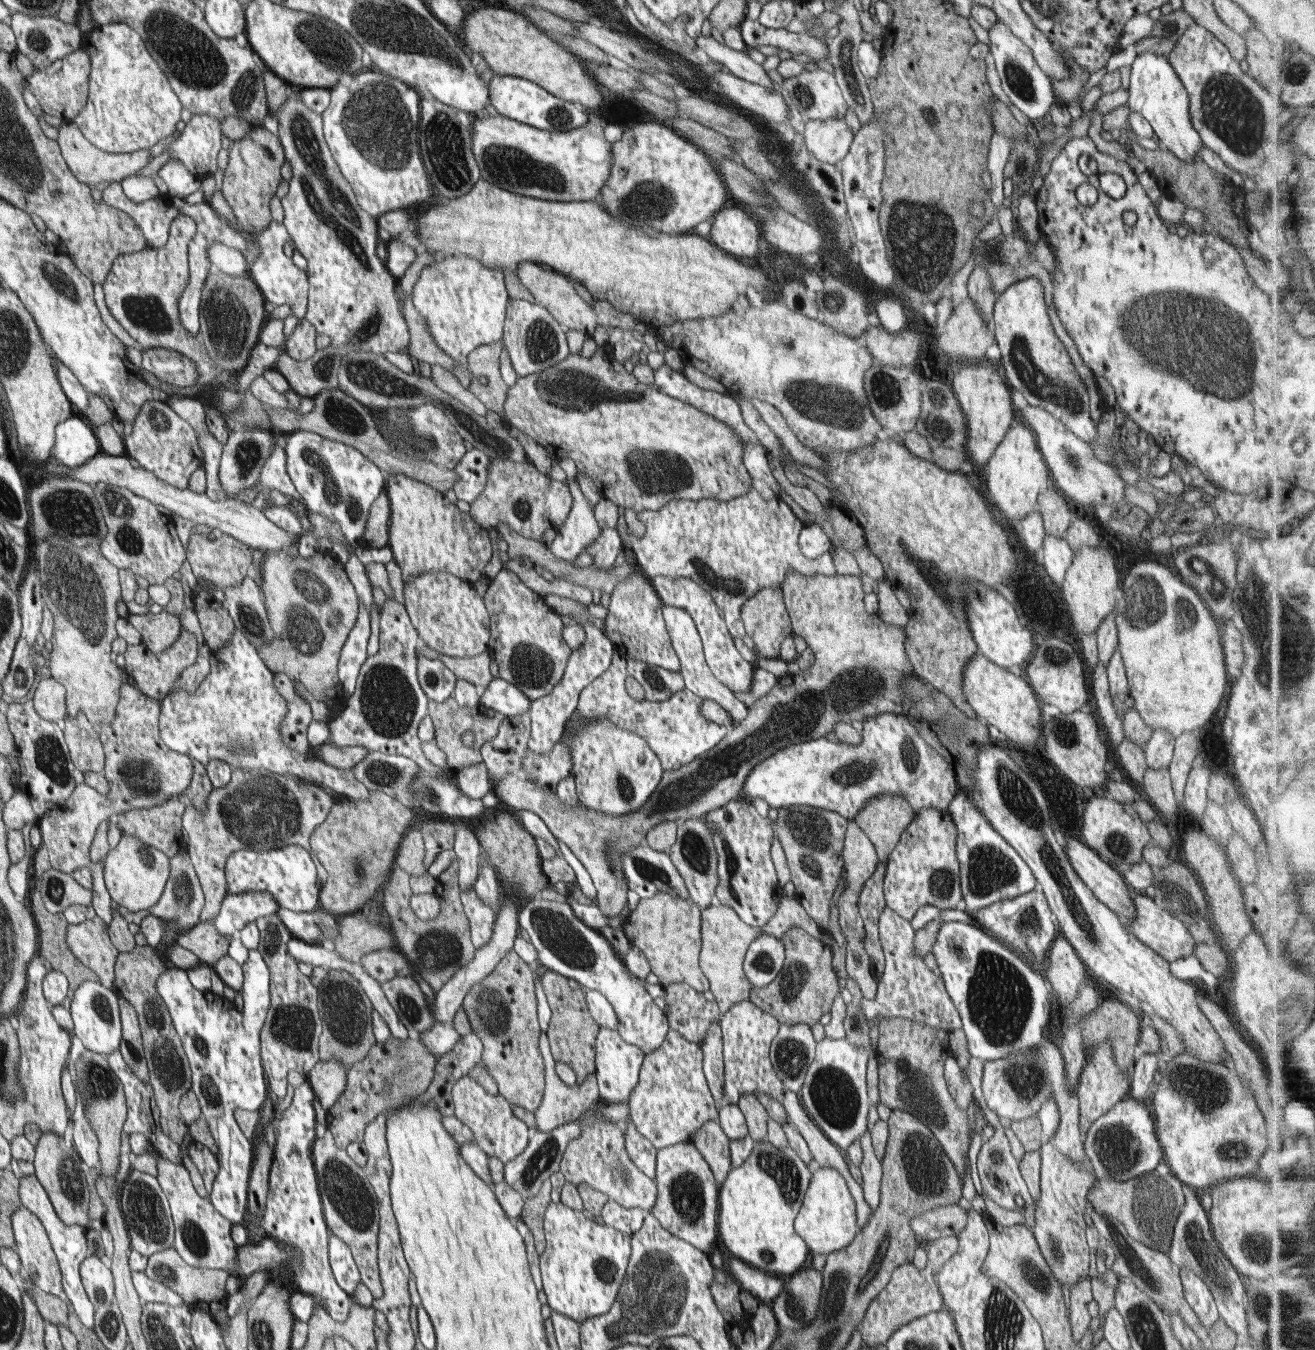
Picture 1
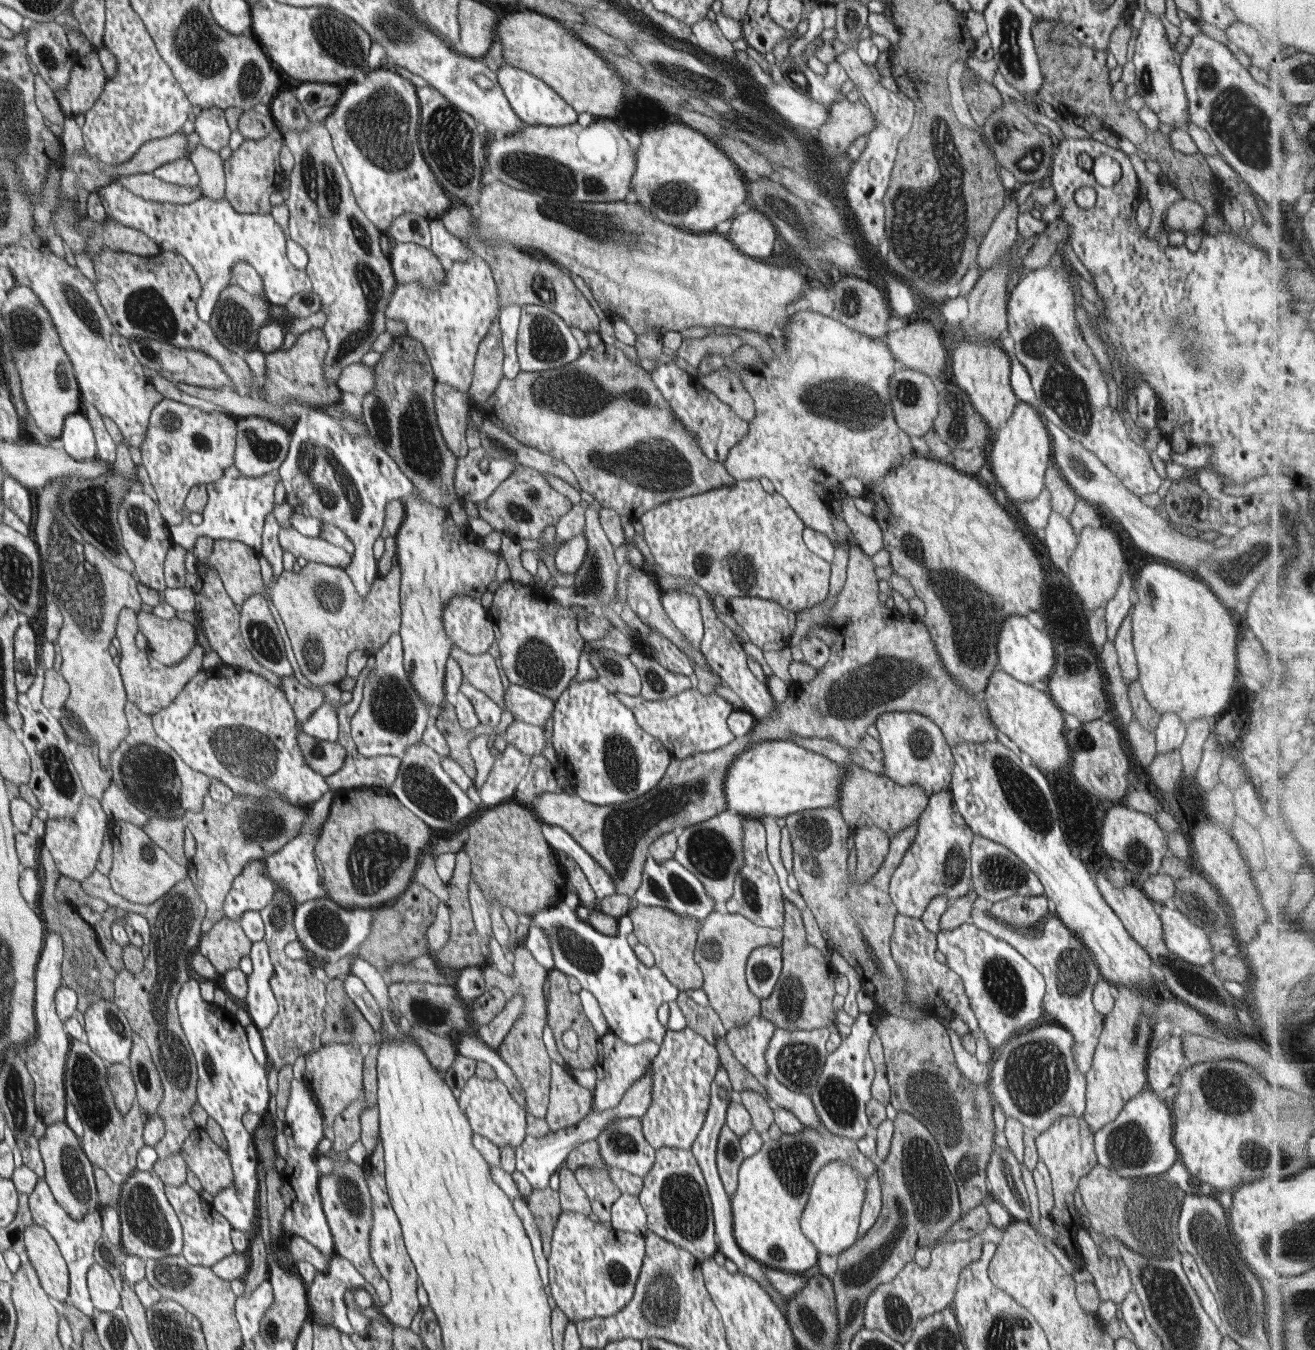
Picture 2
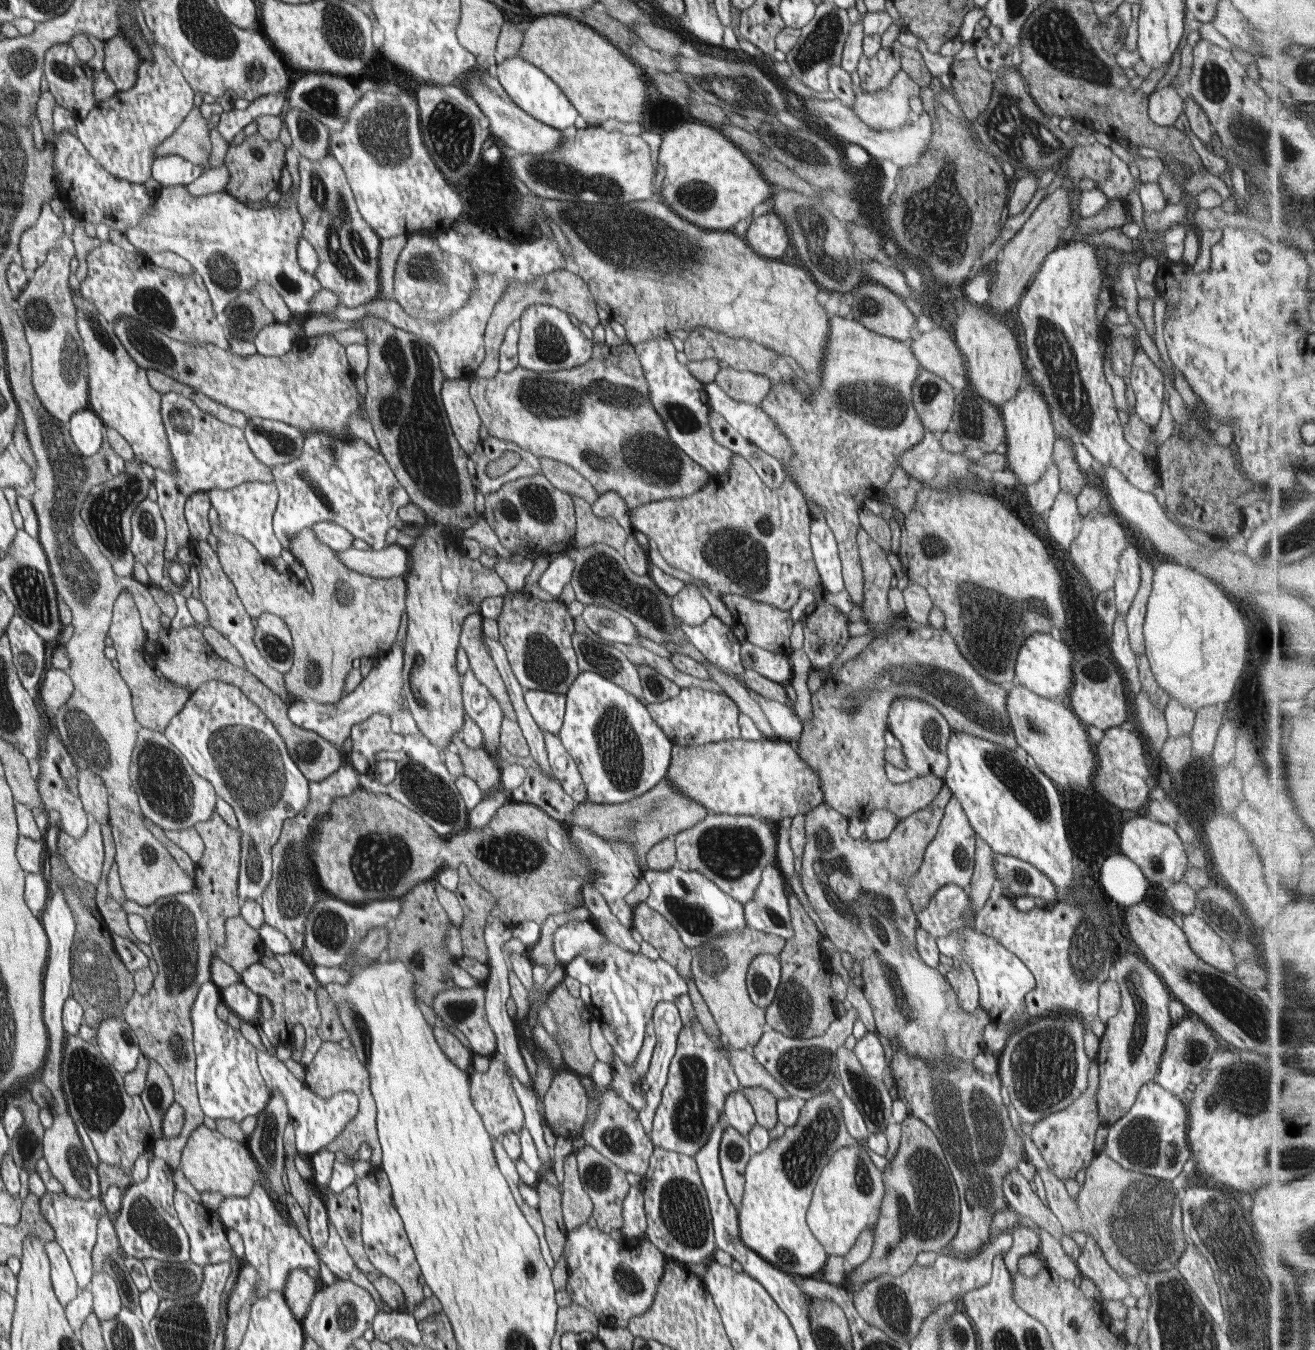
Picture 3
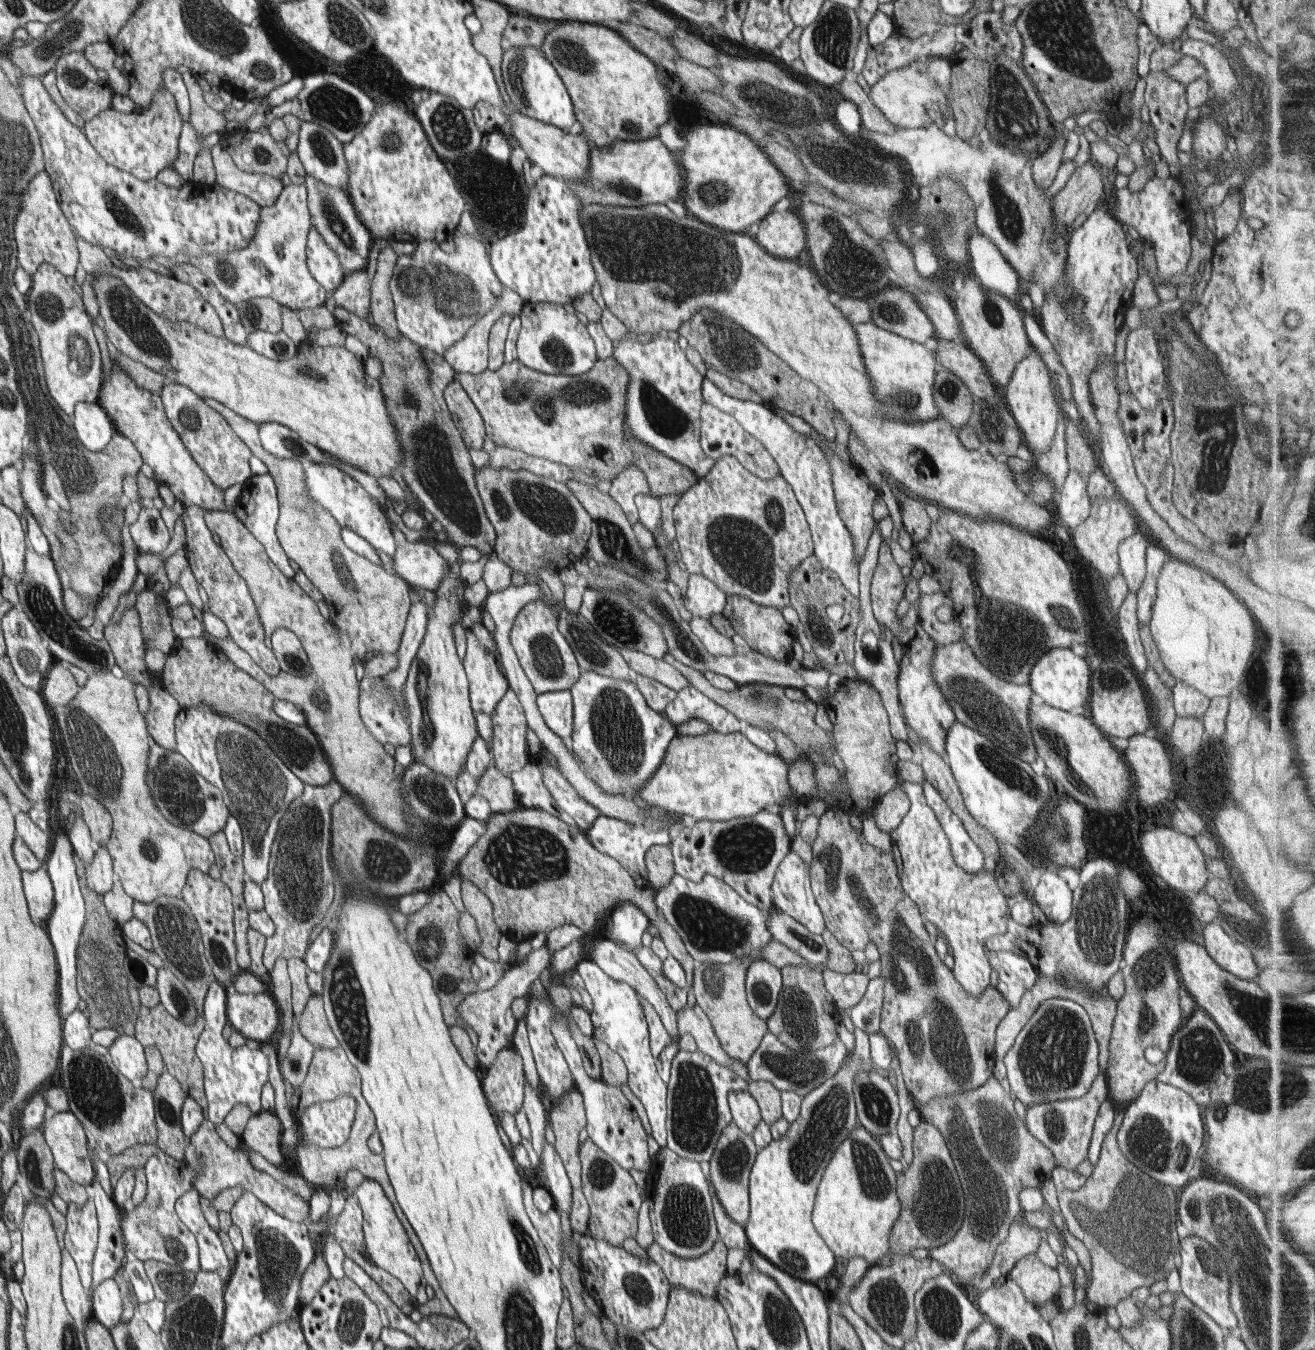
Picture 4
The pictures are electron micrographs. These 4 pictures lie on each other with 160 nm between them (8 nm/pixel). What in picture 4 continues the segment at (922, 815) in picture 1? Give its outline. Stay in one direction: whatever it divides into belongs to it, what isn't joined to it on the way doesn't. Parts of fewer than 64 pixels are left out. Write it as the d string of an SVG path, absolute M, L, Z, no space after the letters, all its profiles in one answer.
M924 780L925 799L935 812L944 832L951 842L955 863L965 873L977 874L984 869L985 856L982 849L972 840L962 819L944 802L940 793Z

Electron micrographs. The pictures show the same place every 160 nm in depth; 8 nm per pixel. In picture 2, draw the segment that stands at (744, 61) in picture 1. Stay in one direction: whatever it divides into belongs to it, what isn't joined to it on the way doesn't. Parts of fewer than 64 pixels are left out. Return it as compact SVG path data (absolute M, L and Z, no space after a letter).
M708 17L691 26L691 35L693 42L706 53L726 60L736 57L731 40L728 40L717 23L713 23Z

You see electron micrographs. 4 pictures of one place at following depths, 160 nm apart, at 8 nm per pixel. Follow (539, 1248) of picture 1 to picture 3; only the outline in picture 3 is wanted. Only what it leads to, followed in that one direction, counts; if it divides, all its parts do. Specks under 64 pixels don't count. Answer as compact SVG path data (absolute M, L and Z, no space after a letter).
M540 1179L536 1183L535 1190L539 1196L539 1203L536 1207L545 1226L545 1237L548 1240L548 1244L550 1244L552 1258L554 1258L555 1262L558 1262L568 1233L567 1228L564 1228L561 1194L544 1179Z

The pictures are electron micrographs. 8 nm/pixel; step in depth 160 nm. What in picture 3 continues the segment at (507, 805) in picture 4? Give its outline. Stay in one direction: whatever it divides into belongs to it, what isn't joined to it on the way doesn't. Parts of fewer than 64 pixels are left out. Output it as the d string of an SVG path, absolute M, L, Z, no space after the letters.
M458 732L451 742L458 747L458 756L464 765L464 775L476 782L483 795L491 794L501 786L500 769L484 748L470 748Z

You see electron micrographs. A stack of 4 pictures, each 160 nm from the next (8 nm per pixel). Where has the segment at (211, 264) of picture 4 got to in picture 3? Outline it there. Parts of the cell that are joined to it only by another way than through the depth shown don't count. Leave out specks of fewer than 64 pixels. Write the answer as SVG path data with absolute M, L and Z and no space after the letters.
M168 185L164 186L155 204L144 215L150 213L154 214L150 218L148 216L144 218L142 232L138 232L140 223L138 227L128 227L128 231L124 233L127 239L136 246L136 234L142 234L146 236L144 242L150 242L150 240L154 240L156 244L160 242L162 250L170 250L185 258L195 268L195 272L202 277L216 314L224 312L235 296L246 291L253 291L260 282L267 282L278 292L293 314L303 317L305 312L310 311L308 305L312 299L323 289L319 279L312 273L307 273L297 261L298 243L303 238L304 220L300 215L296 199L285 200L282 197L275 207L254 210L226 192L192 198L186 186Z

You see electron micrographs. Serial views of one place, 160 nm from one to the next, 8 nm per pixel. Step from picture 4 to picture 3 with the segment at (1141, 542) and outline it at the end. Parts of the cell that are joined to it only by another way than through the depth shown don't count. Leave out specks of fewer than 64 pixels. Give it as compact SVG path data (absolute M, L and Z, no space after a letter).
M1128 544L1119 558L1119 571L1113 586L1117 614L1125 615L1135 599L1141 581L1141 558L1135 545Z

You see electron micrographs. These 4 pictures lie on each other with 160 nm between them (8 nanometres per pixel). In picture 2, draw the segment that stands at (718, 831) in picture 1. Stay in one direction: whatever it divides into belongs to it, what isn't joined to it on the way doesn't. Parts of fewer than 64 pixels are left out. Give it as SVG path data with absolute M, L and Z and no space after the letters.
M741 815L745 830L745 846L742 854L745 856L745 864L741 866L734 881L733 895L724 904L724 910L730 914L740 914L750 922L766 928L783 928L784 905L786 900L782 895L782 887L779 883L777 872L767 855L767 834L764 825L759 818Z

